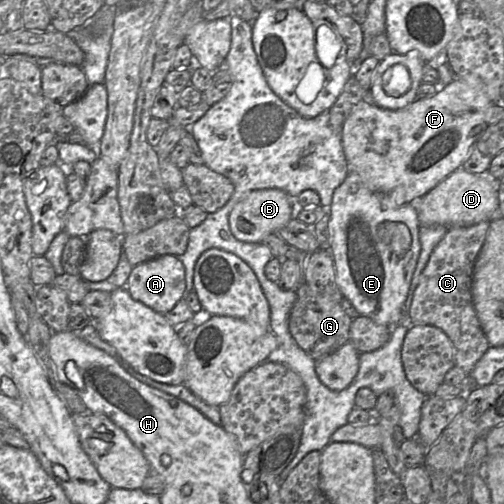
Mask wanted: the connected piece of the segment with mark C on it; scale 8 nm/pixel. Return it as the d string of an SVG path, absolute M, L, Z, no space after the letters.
M481 221L471 226L448 228L420 275L409 310L414 325L431 325L446 333L455 349L455 366L468 376L490 347L472 300L474 263L489 226L490 221Z

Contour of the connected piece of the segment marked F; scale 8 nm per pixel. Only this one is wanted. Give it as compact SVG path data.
M455 77L449 84L428 98L416 98L398 110L384 109L371 100L360 101L343 123L341 143L348 173L355 172L363 184L373 192L390 193L396 187L405 190L405 202L418 201L439 182L460 168L472 147L489 125L492 101L478 89Z

